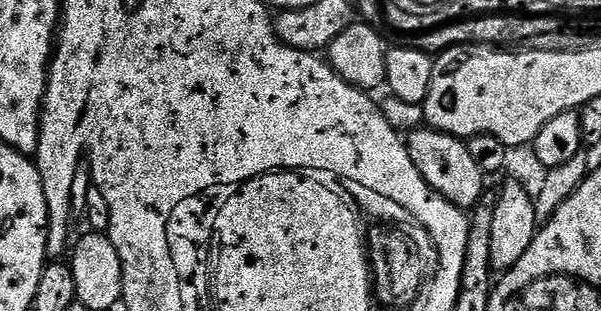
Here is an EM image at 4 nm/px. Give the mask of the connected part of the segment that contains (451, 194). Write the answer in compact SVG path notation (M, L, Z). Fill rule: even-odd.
M422 125L408 132L405 144L411 153L411 161L415 161L415 169L423 173L423 181L427 181L435 193L462 209L472 209L479 203L481 195L487 190L487 176L483 169L479 169L475 157L471 157L471 149L466 140Z

